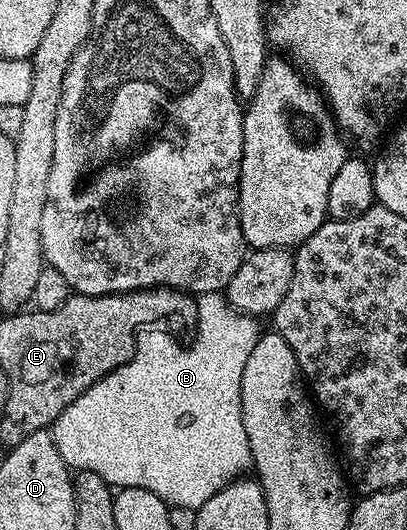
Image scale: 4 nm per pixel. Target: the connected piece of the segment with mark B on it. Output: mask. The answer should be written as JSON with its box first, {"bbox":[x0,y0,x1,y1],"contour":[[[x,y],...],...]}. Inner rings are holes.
{"bbox":[65,292,261,510],"contour":[[[219,292],[206,293],[205,300],[215,320],[200,322],[191,348],[182,348],[169,333],[158,332],[158,327],[144,327],[137,336],[134,358],[85,390],[65,413],[66,419],[91,424],[91,436],[80,442],[79,452],[91,456],[89,470],[93,474],[101,474],[116,489],[149,490],[172,508],[185,506],[197,510],[217,490],[252,467],[241,414],[241,374],[245,374],[245,361],[259,341],[261,328],[255,325],[256,317],[232,308]]]}

